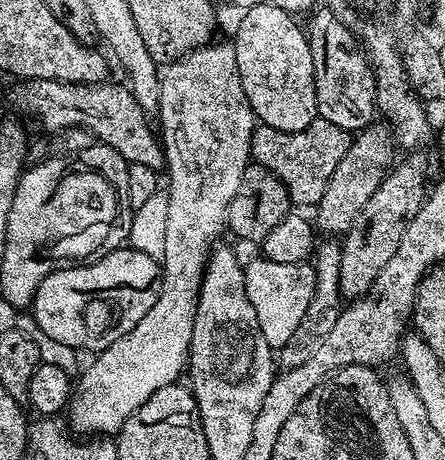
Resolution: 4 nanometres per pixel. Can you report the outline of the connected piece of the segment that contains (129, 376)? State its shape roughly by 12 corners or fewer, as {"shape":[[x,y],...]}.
{"shape":[[236,48],[160,76],[160,292],[66,422],[112,437],[185,374],[200,282],[258,126]]}

